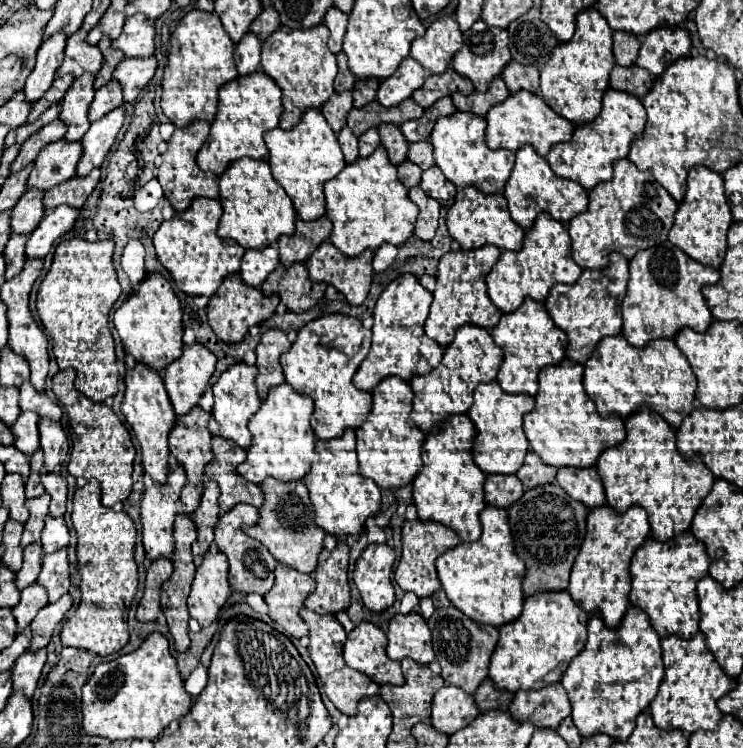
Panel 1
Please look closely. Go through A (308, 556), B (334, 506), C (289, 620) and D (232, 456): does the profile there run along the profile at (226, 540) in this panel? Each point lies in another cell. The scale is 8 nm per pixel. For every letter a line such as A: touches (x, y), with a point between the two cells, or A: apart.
A: touches (258, 540)
B: apart
C: touches (273, 580)
D: touches (240, 503)

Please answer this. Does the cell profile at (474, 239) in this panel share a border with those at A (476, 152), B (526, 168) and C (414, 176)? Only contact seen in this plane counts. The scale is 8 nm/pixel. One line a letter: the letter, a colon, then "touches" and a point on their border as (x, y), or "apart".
A: touches (479, 189)
B: touches (510, 213)
C: apart

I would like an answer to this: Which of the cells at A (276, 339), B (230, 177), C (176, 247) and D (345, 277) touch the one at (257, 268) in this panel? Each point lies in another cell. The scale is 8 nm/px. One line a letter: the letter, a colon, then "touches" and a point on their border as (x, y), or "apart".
A: apart
B: touches (261, 248)
C: touches (241, 261)
D: apart

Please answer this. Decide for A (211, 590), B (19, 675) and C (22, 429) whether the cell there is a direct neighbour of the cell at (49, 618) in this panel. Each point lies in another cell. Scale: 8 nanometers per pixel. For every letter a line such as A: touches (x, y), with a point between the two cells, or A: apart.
A: apart
B: touches (37, 648)
C: apart

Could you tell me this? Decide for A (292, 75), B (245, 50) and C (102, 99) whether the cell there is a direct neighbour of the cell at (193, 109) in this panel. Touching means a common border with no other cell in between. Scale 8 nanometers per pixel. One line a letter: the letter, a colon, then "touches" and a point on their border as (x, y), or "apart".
A: apart
B: touches (234, 61)
C: apart

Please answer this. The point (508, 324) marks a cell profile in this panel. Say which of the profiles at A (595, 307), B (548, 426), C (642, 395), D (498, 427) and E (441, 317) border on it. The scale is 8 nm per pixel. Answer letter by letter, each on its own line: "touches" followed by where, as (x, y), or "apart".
A: touches (558, 327)
B: touches (541, 370)
C: apart
D: touches (512, 393)
E: touches (497, 322)

